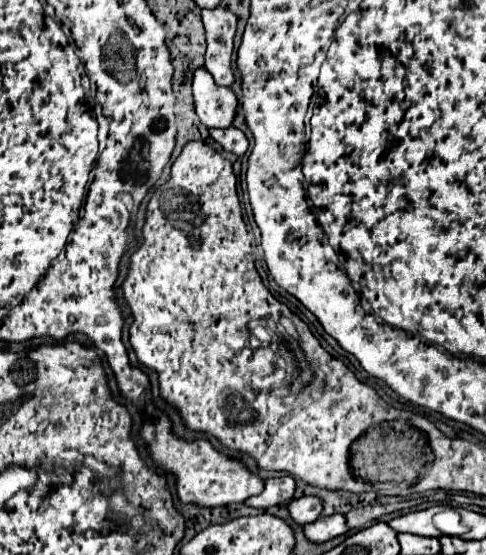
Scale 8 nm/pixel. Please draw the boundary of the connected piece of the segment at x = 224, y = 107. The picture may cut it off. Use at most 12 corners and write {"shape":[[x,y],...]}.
{"shape":[[196,69],[196,113],[206,127],[226,129],[238,109],[230,87]]}

